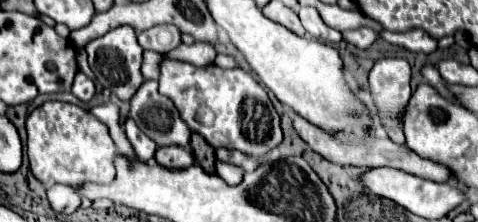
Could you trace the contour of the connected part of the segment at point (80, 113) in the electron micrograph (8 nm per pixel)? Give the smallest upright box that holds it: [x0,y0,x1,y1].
[26,101,114,187]

